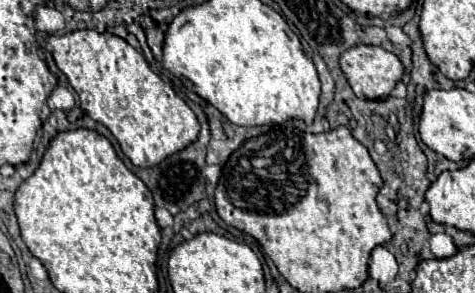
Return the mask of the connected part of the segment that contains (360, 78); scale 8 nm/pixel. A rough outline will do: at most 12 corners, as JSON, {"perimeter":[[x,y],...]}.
{"perimeter":[[377,45],[347,49],[339,65],[359,99],[387,97],[401,61]]}

